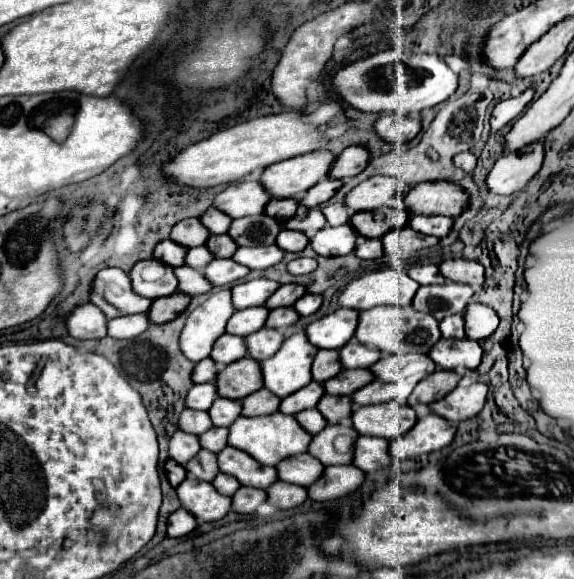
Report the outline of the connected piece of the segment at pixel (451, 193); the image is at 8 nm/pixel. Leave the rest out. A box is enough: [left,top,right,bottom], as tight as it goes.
[404,180,470,218]

